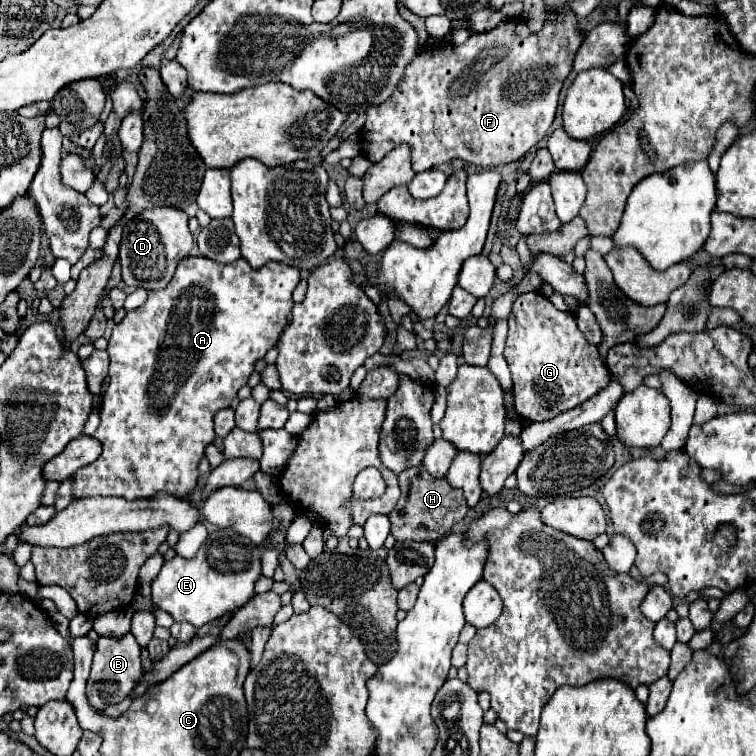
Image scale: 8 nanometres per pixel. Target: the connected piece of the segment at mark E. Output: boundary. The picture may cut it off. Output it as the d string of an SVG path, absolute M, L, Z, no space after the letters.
M204 524L208 526L208 538L196 556L174 556L170 562L164 562L158 578L152 582L152 602L166 610L176 622L190 622L196 628L244 606L254 596L254 584L262 576L260 546L230 528Z

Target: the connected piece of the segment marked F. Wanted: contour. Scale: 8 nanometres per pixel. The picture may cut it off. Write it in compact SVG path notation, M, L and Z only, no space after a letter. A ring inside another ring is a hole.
M558 12L554 18L548 18L540 32L532 32L526 24L526 18L514 16L496 28L470 36L464 44L440 42L428 48L418 50L412 62L404 70L404 78L392 92L392 96L366 110L366 124L360 130L362 154L372 162L380 162L390 150L400 144L412 148L412 170L422 172L454 158L464 162L494 168L508 162L520 160L528 154L550 130L558 96L564 80L572 72L574 56L584 40L578 18L574 12ZM534 70L544 70L544 78L526 78Z

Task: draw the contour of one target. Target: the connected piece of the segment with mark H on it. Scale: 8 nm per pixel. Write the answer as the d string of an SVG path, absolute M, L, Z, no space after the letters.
M424 466L404 470L402 474L398 474L398 482L400 482L402 494L394 510L388 514L392 524L390 532L398 542L406 542L406 540L436 542L438 538L444 538L452 530L452 526L458 520L462 520L468 512L462 490L454 490L446 482L446 478L430 476Z

